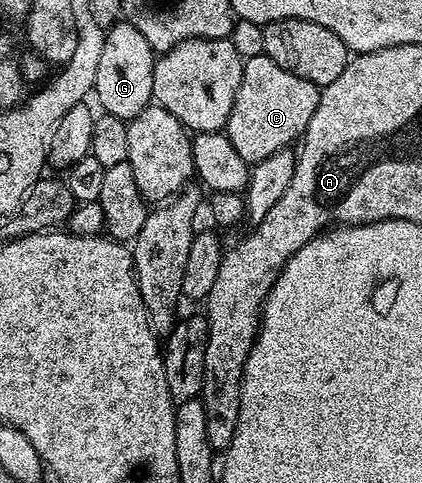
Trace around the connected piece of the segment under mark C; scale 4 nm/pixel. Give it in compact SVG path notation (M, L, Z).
M263 54L245 59L242 82L230 110L226 135L248 165L270 158L278 150L295 145L310 126L314 110L318 110L321 85L306 82L290 70L282 70L278 62Z

